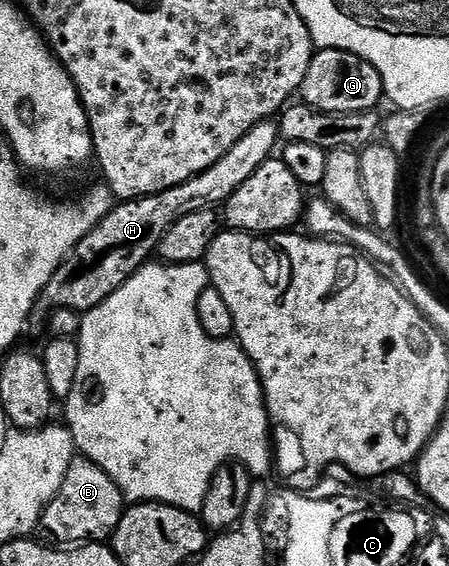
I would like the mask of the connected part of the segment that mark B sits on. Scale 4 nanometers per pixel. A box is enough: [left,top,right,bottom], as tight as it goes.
[40,456,124,544]

